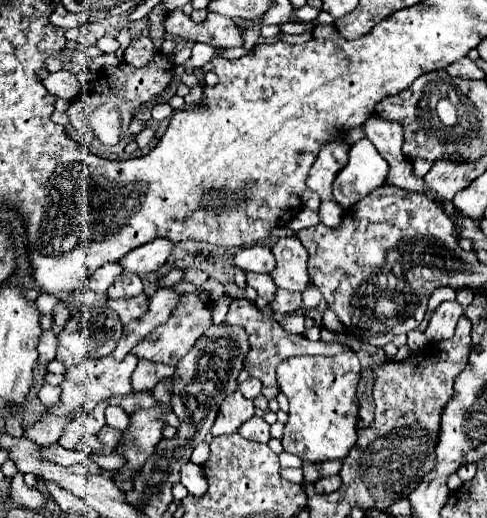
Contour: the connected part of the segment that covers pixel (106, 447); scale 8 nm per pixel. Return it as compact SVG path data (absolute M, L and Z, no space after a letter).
M106 425L100 433L98 433L98 437L100 437L100 441L102 441L102 455L110 455L112 451L114 451L114 447L118 445L118 441L120 441L120 431L118 429L114 429L114 427L110 427L110 425Z

